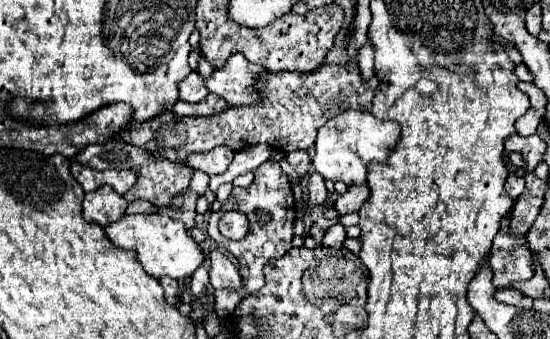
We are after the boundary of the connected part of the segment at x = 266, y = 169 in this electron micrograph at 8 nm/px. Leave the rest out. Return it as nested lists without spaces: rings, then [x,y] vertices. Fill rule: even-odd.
[[[267,160],[259,168],[255,168],[253,174],[255,174],[255,178],[253,178],[251,186],[247,186],[247,188],[233,188],[233,192],[229,194],[229,198],[221,206],[221,212],[229,212],[229,210],[245,212],[249,216],[249,234],[241,242],[229,242],[217,230],[219,218],[209,218],[209,230],[207,230],[209,236],[217,244],[223,244],[237,258],[239,274],[241,274],[241,280],[243,280],[239,290],[215,290],[217,316],[221,316],[221,318],[229,316],[233,312],[233,306],[237,306],[237,302],[241,302],[245,296],[261,290],[265,262],[269,262],[271,258],[279,258],[289,248],[293,248],[291,240],[293,240],[293,222],[295,222],[295,202],[293,202],[289,176],[281,170],[281,166],[277,162],[271,162],[271,160]],[[259,210],[267,212],[271,218],[267,222],[259,222],[257,220],[257,212]]]

